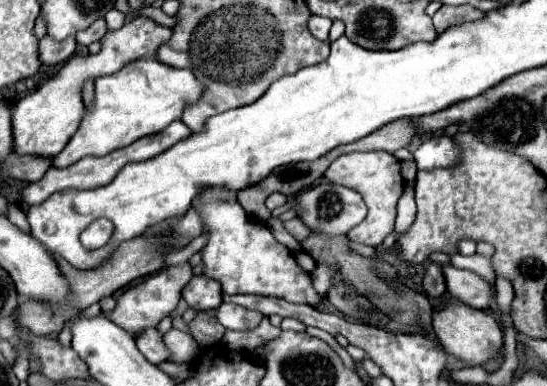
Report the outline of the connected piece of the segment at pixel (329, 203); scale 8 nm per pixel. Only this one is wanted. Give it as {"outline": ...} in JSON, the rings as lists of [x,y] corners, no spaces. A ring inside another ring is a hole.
{"outline":[[[323,182],[323,184],[317,184],[301,194],[297,194],[295,198],[291,198],[287,202],[285,208],[297,208],[299,210],[299,218],[303,220],[303,224],[311,230],[311,232],[317,232],[325,238],[335,238],[335,236],[347,236],[347,232],[351,228],[355,228],[357,224],[363,222],[363,218],[367,216],[367,206],[361,198],[361,194],[353,188],[347,188],[347,186],[337,186],[337,184],[331,184],[331,182]]]}

